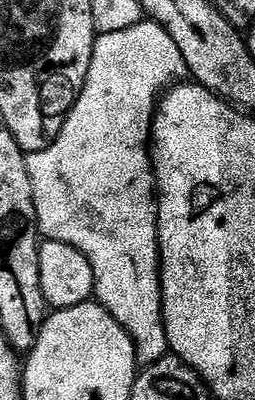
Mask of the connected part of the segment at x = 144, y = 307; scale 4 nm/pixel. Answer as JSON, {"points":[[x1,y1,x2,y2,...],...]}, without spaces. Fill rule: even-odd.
{"points":[[142,20,133,24,132,27,125,28,124,31,100,34,95,39,93,60,89,64,89,76,85,76,81,96,77,96,74,108,67,114,67,119,63,121,63,127,57,136,57,140,53,144,49,144,49,148,45,148,36,154,27,155,27,171,29,172,29,180,33,184,33,204,37,212,40,235,46,241,64,242,73,248,77,248,77,252,81,252,81,256,85,256,85,260,89,260,89,268,93,268,93,280,95,281,94,301,104,306,109,312,109,316,113,316,113,320,117,320,117,324,121,324,121,328,125,328,125,332,135,345,136,363,143,368,152,366,154,362,168,357,169,354,165,320,163,319,163,289,159,283,159,229,157,228,159,203,155,188,155,171,151,169,151,152,149,149,151,123,164,91,182,83,187,77,185,56,181,56,181,48,177,48,177,44,173,44,173,36,169,36,169,32,165,32,165,28,161,24]]}

